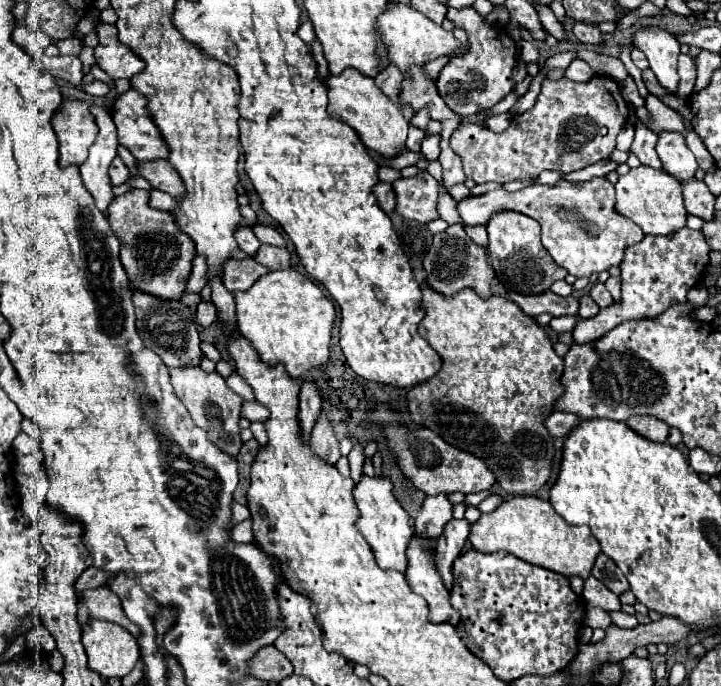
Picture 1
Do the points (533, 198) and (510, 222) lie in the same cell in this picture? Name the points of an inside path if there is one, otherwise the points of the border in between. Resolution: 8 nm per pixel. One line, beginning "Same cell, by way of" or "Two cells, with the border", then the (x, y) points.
Two cells, with the border (486, 226), (494, 214), (504, 210), (516, 211), (535, 219), (540, 225), (543, 247), (553, 257), (554, 262), (558, 263), (568, 274)

